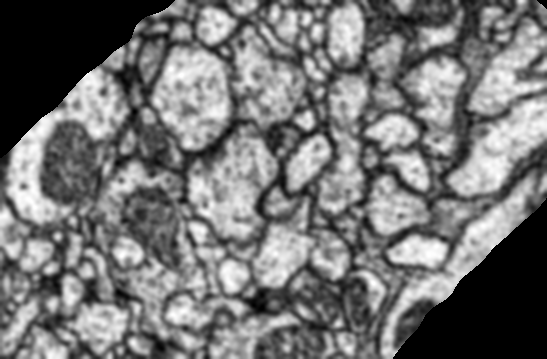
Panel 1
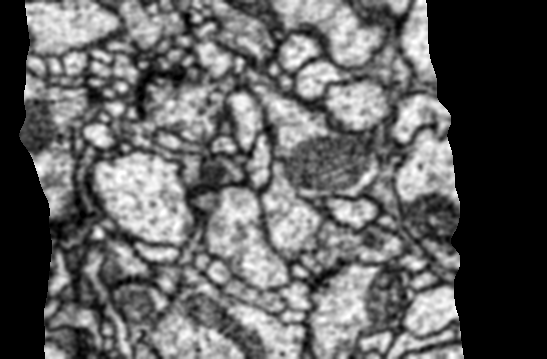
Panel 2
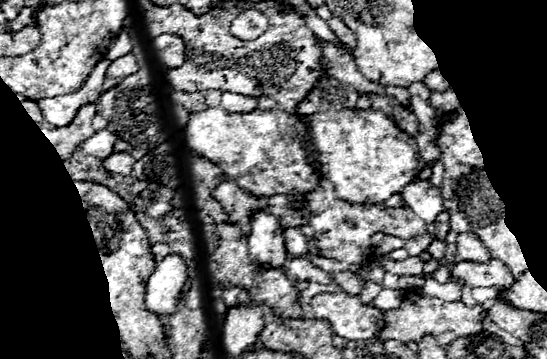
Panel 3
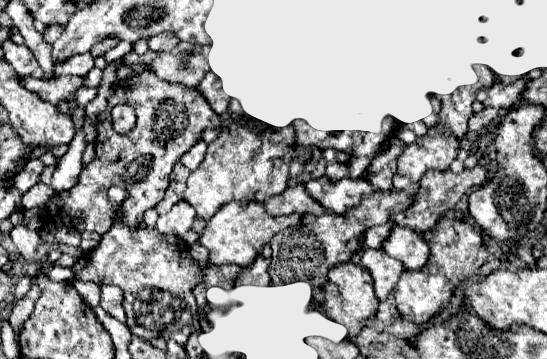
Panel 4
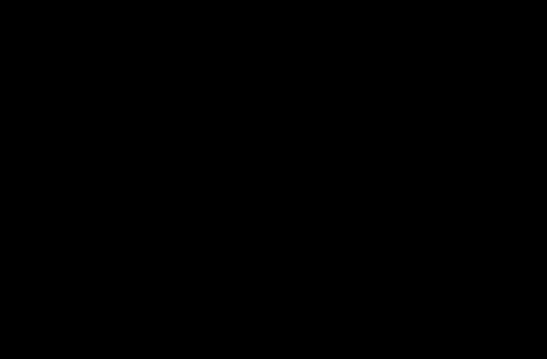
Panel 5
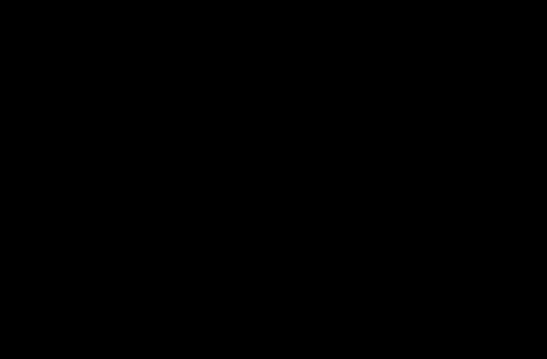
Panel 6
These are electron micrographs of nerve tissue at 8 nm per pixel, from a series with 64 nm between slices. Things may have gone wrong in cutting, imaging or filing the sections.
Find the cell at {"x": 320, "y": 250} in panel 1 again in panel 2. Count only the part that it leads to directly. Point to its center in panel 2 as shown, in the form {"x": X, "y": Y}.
{"x": 355, "y": 212}

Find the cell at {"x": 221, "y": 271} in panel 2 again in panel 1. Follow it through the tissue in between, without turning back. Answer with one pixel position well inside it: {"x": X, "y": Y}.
{"x": 200, "y": 231}

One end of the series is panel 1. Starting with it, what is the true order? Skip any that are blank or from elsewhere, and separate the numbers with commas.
1, 3, 4, 2

